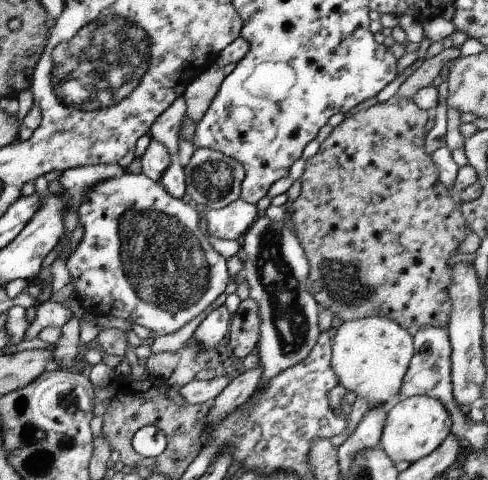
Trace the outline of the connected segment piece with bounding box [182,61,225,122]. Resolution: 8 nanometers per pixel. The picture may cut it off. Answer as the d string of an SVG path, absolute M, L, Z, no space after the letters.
M214 61L209 64L209 68L206 68L205 72L201 72L195 80L192 80L187 85L182 97L186 108L185 116L191 122L199 122L201 120L205 110L209 108L213 96L217 94L223 78L225 78L225 74L223 74L222 68L219 68Z

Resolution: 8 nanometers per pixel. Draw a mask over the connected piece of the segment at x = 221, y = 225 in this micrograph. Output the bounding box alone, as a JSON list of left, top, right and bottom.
[204,198,257,241]

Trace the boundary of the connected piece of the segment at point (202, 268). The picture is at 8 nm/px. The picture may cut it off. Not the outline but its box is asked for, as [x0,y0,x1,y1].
[65,172,231,337]

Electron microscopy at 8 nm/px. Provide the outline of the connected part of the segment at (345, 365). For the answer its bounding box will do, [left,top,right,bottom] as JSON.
[329,316,413,408]

